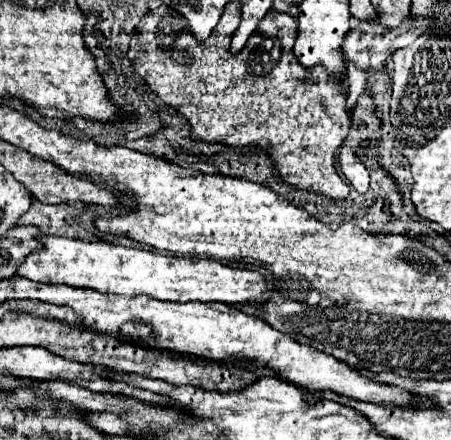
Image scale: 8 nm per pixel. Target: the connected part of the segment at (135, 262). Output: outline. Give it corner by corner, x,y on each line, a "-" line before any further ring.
42,235
42,249
30,253
16,275
36,283
70,285
82,289
96,289
100,293
114,295
150,295
162,301
186,303
186,301
220,301
220,303
244,303
260,301
266,297
268,287
258,271
232,269
216,259
186,259
176,255
160,255
146,249
128,249
104,241
86,243
80,239

